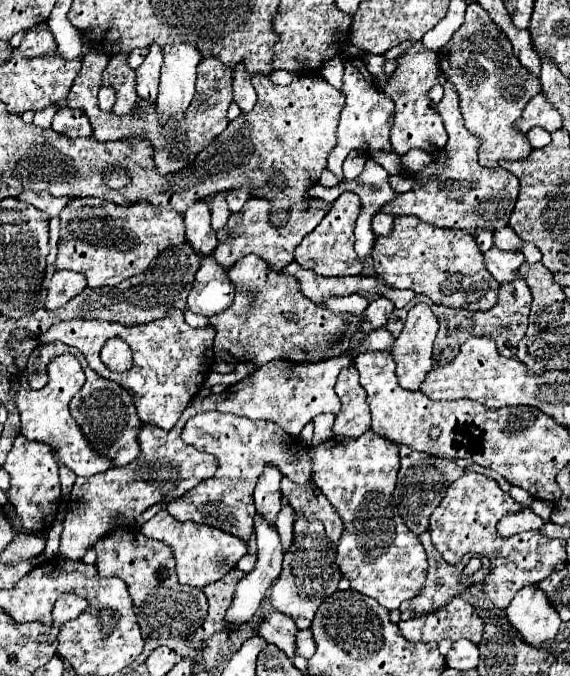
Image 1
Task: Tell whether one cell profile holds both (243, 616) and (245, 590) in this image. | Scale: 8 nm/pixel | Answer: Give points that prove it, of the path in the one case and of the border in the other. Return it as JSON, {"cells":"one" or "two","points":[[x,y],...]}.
{"cells":"one","points":[[245,603]]}

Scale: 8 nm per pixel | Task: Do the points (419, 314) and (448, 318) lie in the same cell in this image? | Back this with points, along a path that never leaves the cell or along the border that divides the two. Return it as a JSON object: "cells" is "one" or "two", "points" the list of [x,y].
{"cells":"two","points":[[395,338],[398,338],[402,332],[408,311],[414,305],[429,305],[439,323],[439,329],[433,344],[433,367]]}

